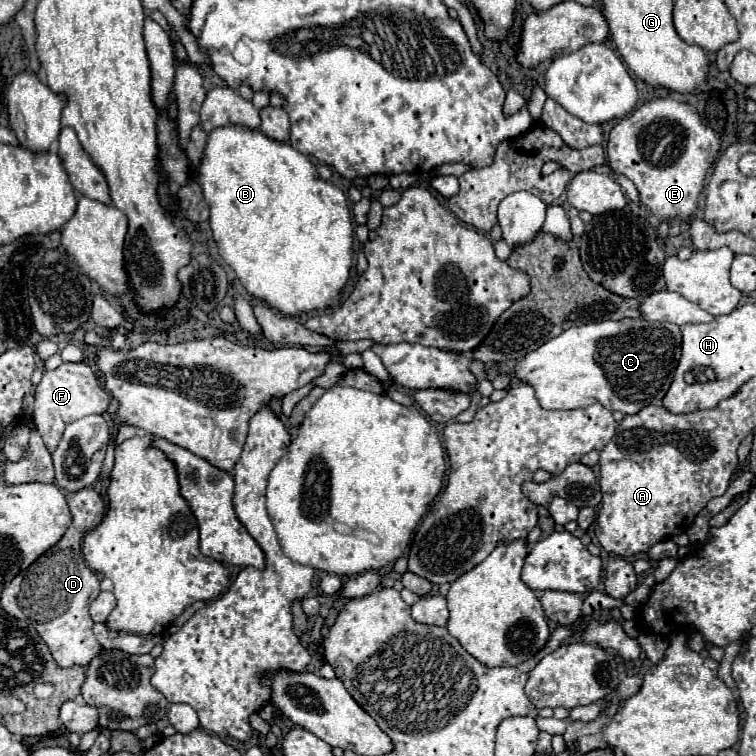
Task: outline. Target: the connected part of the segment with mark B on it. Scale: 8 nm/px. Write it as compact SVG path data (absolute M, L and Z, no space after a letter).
M224 126L216 128L208 134L208 144L204 150L204 158L200 164L200 184L204 190L204 200L210 206L210 228L212 236L216 240L218 252L224 258L224 262L236 272L240 284L254 296L260 298L262 302L270 304L270 308L278 310L284 316L298 316L298 314L308 314L312 310L324 310L340 302L340 292L344 290L350 270L354 266L354 250L352 250L352 238L354 238L354 228L352 228L352 218L350 218L350 208L348 208L348 198L346 194L336 188L334 184L322 180L316 172L316 166L304 156L302 152L296 152L290 144L286 142L276 142L268 136L264 136L260 130L248 130L244 126Z

